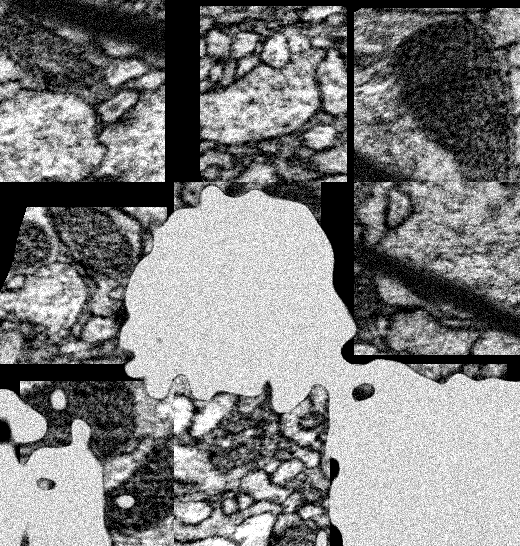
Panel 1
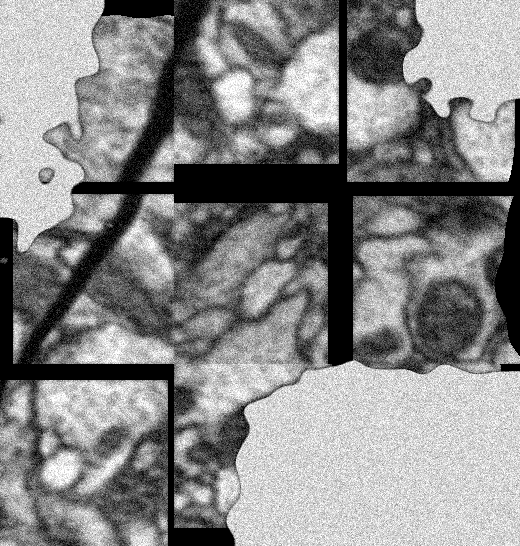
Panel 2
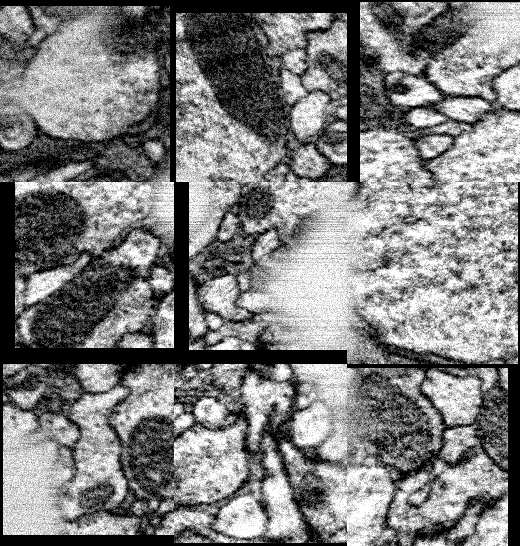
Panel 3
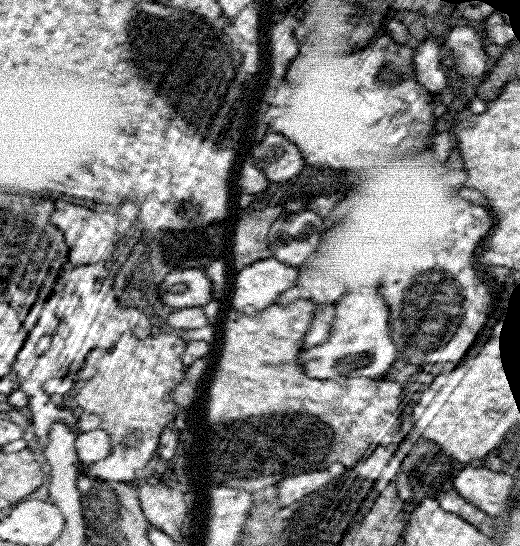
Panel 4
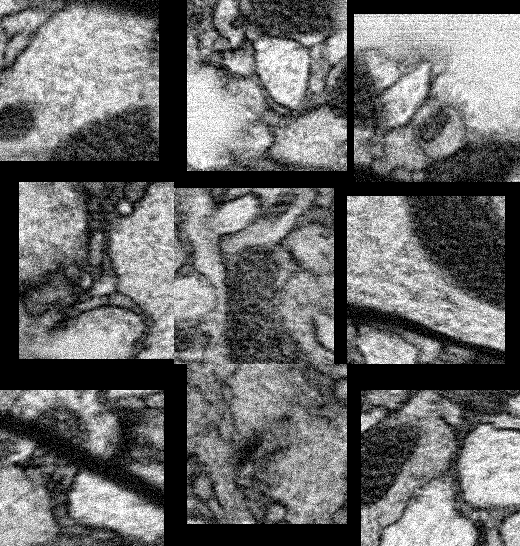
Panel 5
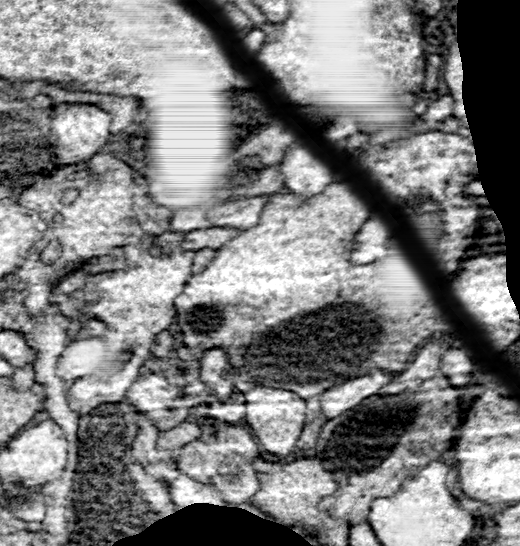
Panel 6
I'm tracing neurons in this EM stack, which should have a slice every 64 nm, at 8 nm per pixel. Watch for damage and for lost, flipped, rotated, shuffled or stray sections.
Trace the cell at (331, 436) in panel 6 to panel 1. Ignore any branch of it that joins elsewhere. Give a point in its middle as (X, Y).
(148, 522)

